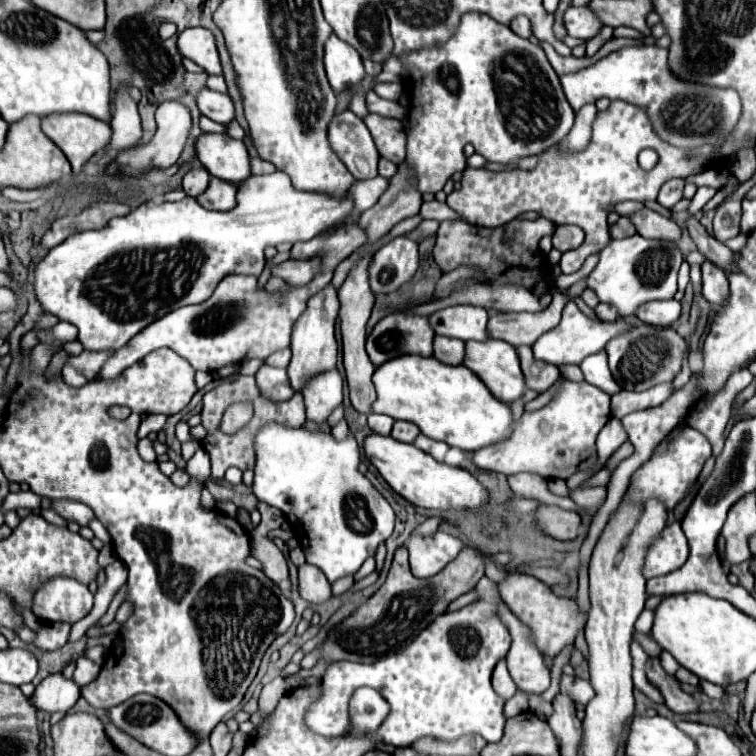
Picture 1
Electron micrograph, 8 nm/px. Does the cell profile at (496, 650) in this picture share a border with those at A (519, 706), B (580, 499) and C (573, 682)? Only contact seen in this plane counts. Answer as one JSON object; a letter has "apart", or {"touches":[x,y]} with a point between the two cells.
{"A":{"touches":[502,710]},"B":"apart","C":"apart"}

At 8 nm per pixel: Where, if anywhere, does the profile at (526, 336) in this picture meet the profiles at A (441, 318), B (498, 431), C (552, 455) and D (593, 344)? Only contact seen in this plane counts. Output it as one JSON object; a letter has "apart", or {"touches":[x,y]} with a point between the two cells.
{"A":{"touches":[487,325]},"B":"apart","C":"apart","D":{"touches":[555,325]}}

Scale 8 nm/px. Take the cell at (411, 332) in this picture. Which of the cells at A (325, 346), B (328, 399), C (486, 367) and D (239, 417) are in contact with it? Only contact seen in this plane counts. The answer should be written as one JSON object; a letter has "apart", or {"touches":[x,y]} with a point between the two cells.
{"A":"apart","B":"apart","C":"apart","D":"apart"}

